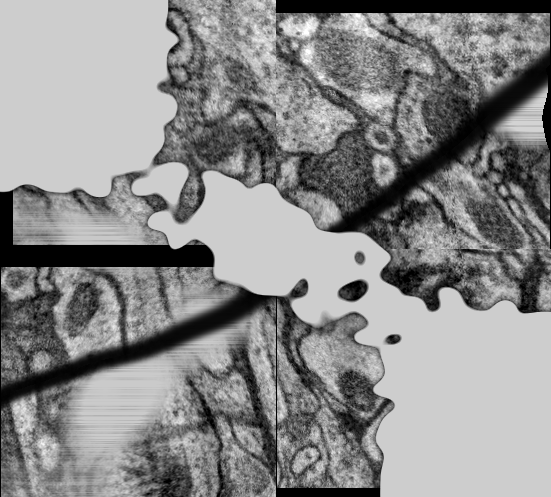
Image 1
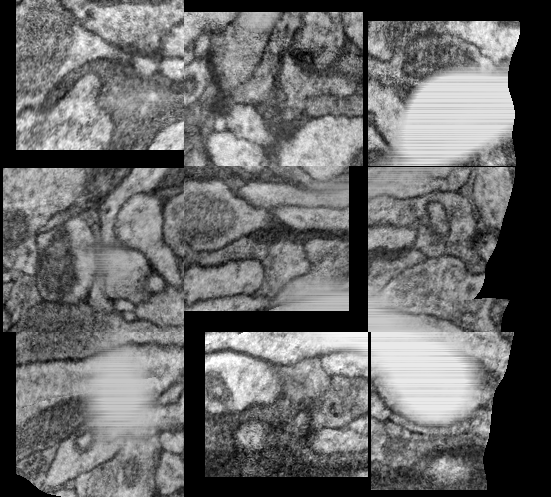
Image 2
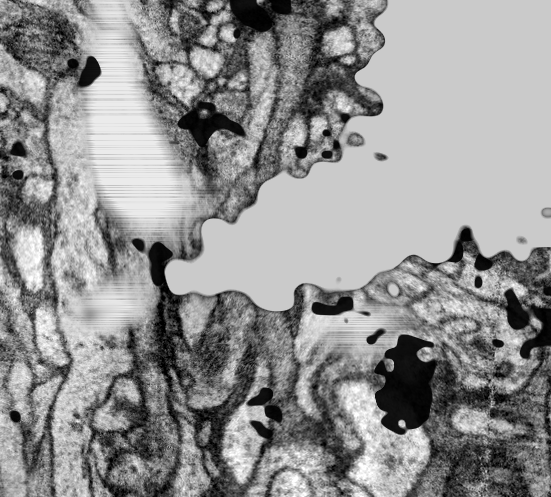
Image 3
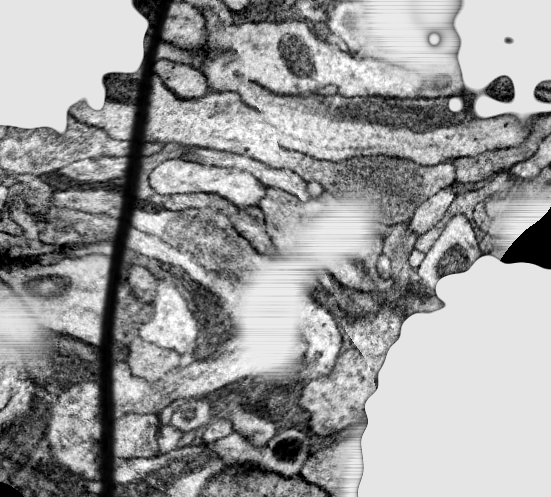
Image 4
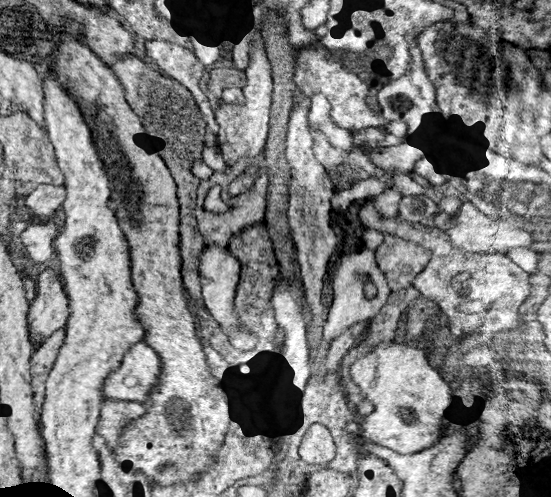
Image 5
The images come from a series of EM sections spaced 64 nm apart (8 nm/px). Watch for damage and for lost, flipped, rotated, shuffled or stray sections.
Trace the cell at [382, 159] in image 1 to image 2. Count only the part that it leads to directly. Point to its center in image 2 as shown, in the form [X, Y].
[147, 64]

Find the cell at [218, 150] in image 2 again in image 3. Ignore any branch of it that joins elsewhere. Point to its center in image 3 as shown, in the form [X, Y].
[315, 322]

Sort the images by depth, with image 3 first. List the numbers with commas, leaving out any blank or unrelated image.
3, 5, 4, 1, 2

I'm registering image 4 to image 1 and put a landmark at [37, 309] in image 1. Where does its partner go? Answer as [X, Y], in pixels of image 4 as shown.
[316, 22]

